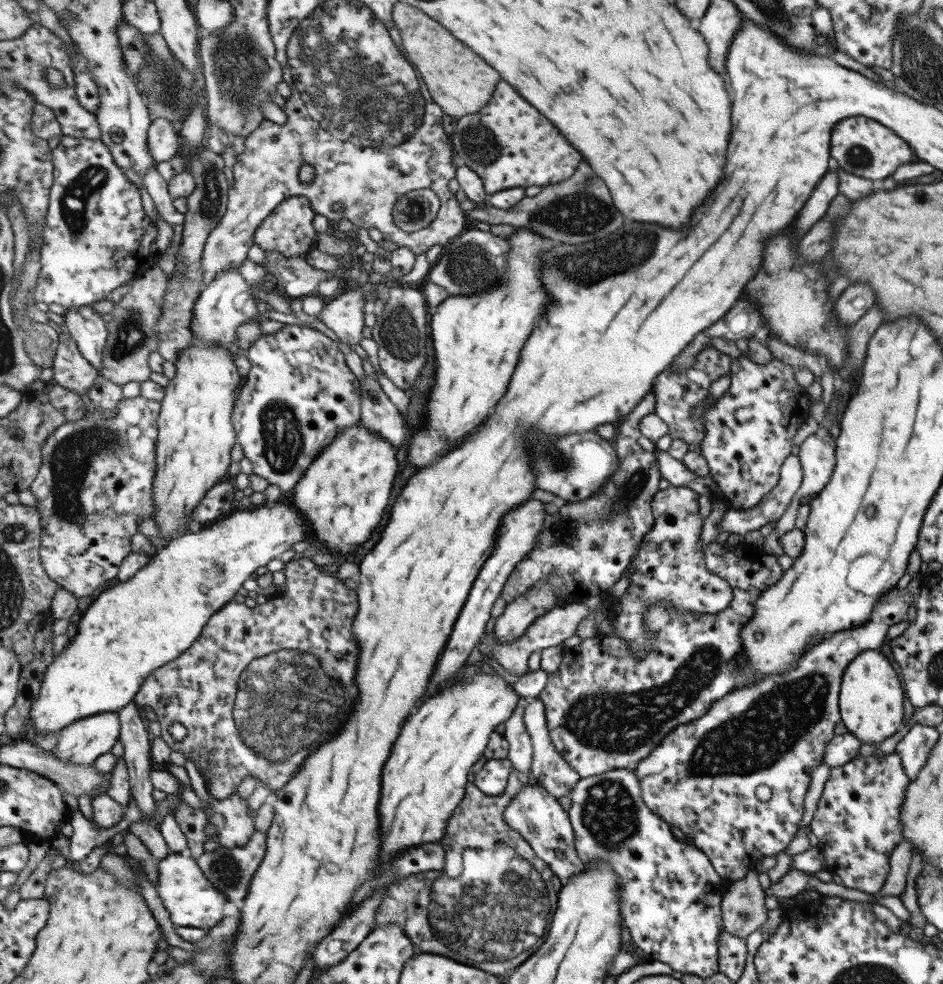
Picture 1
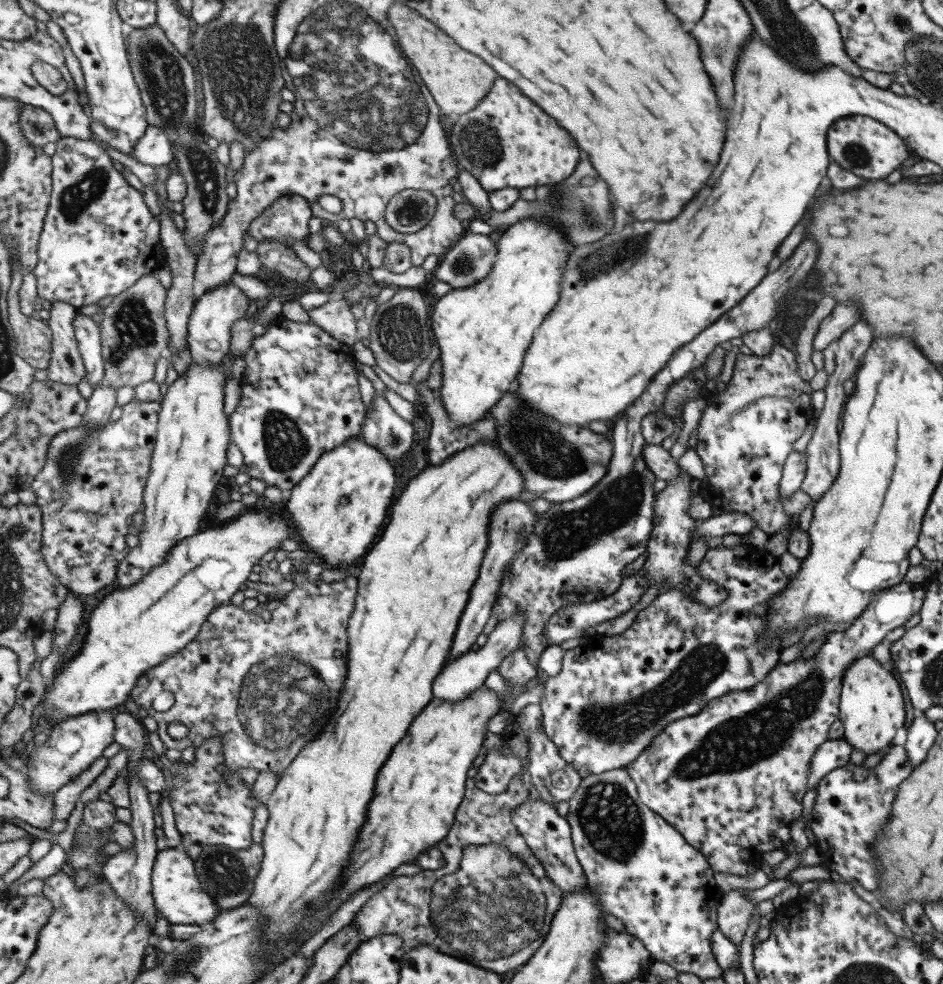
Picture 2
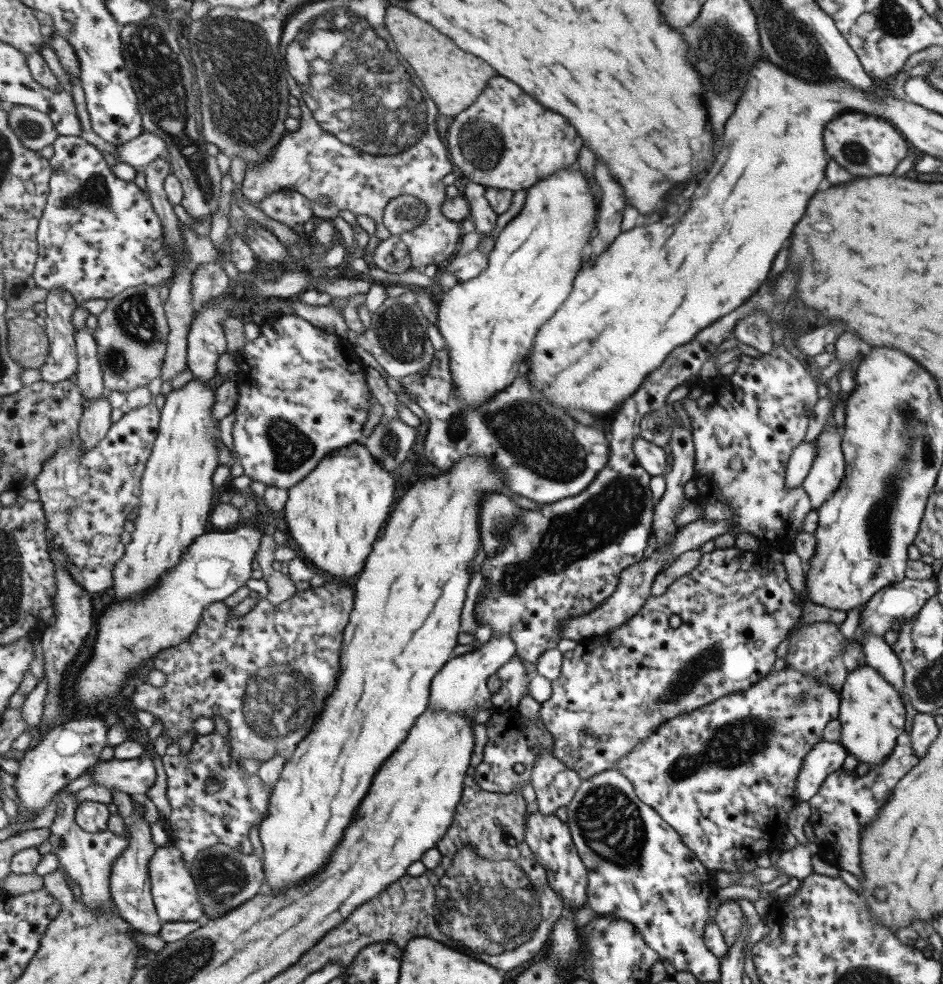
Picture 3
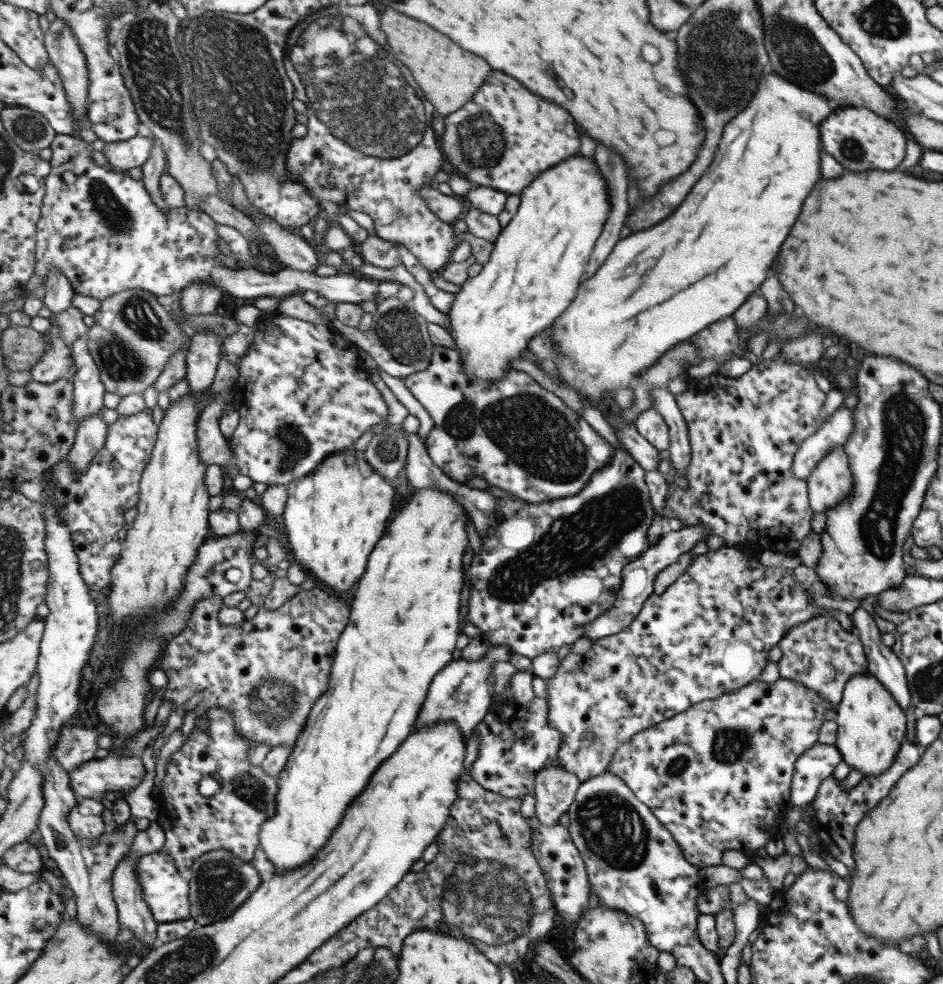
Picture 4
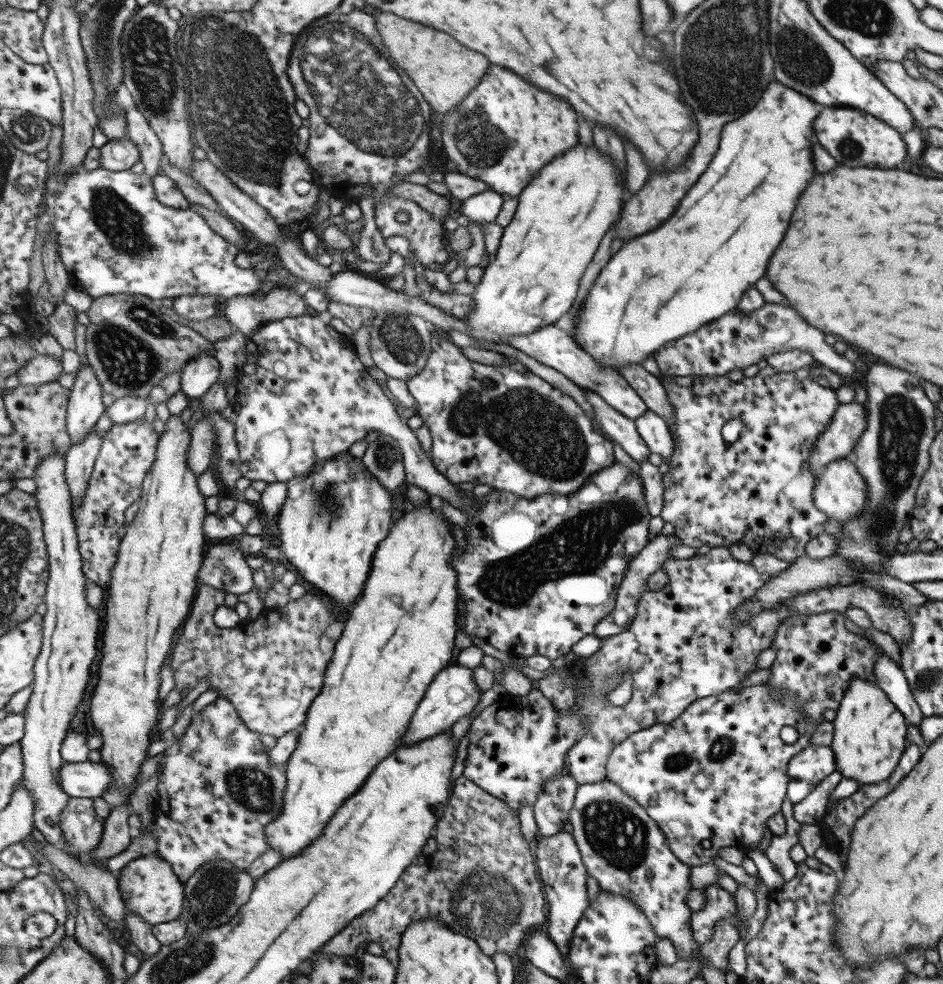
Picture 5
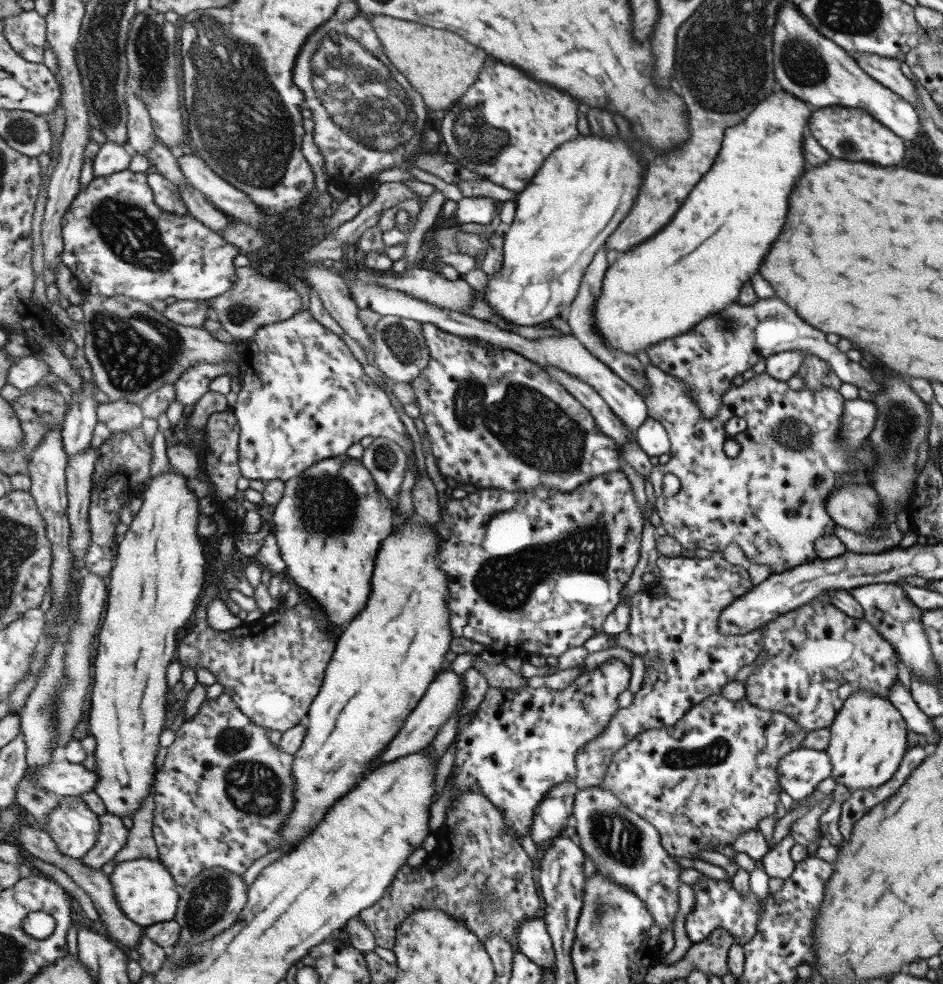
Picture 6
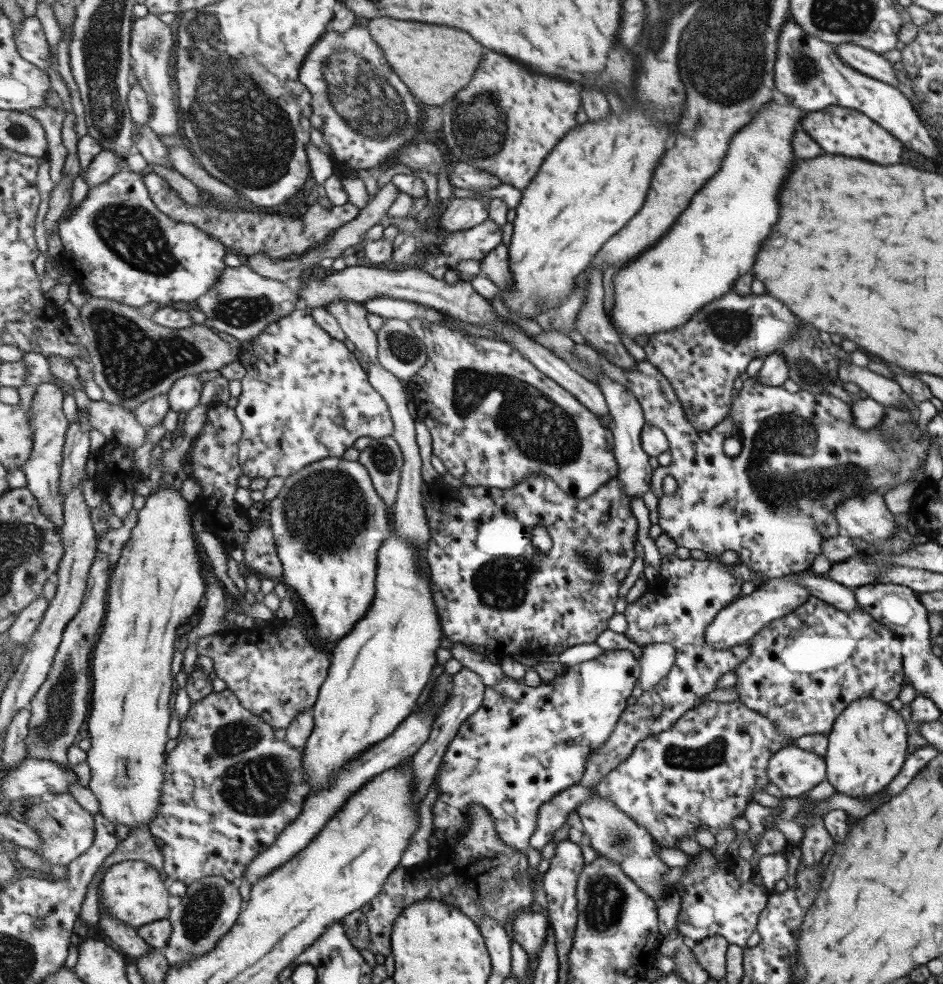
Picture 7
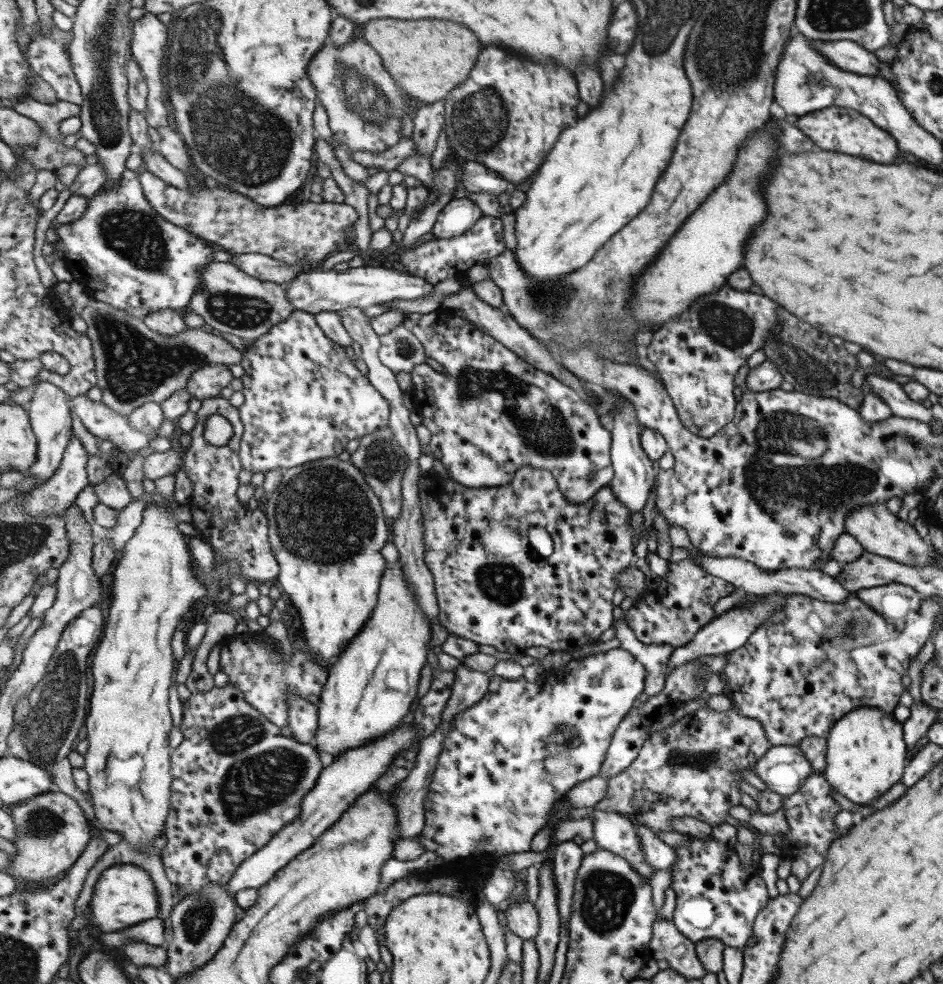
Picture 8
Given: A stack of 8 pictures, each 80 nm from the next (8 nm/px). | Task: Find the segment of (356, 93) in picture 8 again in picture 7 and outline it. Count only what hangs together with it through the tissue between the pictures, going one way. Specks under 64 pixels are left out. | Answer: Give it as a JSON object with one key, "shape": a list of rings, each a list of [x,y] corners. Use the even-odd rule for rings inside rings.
{"shape":[[[355,25],[347,32],[337,32],[330,26],[303,63],[300,78],[312,92],[315,114],[324,118],[320,132],[331,152],[334,174],[339,178],[341,175],[353,177],[359,170],[390,166],[391,155],[411,144],[425,106],[393,70],[384,50],[374,41],[369,26]]]}

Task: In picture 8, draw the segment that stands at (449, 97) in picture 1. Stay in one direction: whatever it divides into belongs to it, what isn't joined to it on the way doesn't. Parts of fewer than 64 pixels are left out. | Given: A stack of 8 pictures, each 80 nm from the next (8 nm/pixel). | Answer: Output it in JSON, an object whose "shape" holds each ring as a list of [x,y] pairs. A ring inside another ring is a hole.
{"shape":[[[373,20],[371,24],[366,23],[363,29],[363,35],[366,40],[369,40],[370,45],[382,56],[385,68],[391,73],[393,78],[408,92],[409,96],[413,100],[423,101],[427,105],[434,104],[439,100],[446,100],[451,91],[455,88],[461,87],[467,79],[470,78],[470,72],[474,70],[475,63],[478,62],[479,52],[481,52],[481,42],[479,38],[475,36],[475,32],[471,32],[471,28],[463,26],[463,24],[457,24],[457,22],[451,22],[451,20]]]}

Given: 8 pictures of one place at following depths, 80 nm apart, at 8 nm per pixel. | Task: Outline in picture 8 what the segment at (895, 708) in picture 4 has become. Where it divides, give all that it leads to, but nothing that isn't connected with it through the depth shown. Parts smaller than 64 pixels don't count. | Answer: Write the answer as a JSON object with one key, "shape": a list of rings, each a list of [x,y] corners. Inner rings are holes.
{"shape":[[[860,707],[843,715],[829,729],[826,738],[826,765],[821,774],[829,783],[830,788],[839,792],[849,802],[869,804],[900,780],[907,763],[905,754],[907,754],[907,749],[903,740],[902,724],[894,719],[893,712],[883,713],[879,709]]]}

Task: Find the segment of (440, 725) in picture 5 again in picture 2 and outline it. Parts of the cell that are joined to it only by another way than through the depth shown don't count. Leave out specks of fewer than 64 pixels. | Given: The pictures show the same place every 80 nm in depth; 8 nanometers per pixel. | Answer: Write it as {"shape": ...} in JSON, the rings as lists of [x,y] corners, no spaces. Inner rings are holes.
{"shape":[[[515,613],[513,617],[509,617],[509,619],[497,624],[495,630],[487,636],[488,641],[484,647],[478,651],[469,652],[465,656],[457,658],[456,661],[449,661],[434,684],[434,698],[446,700],[446,702],[462,702],[462,700],[470,698],[476,690],[479,690],[487,682],[489,674],[493,670],[499,671],[502,662],[511,653],[519,649],[521,640],[523,640],[525,622],[527,621],[525,621],[523,613]]]}

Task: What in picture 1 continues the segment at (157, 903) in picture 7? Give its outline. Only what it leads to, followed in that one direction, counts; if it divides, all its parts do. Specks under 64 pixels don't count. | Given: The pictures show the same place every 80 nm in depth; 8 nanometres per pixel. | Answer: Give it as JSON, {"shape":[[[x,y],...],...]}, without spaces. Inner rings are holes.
{"shape":[[[169,853],[167,858],[160,860],[158,864],[158,896],[166,910],[170,913],[173,925],[179,927],[211,928],[217,926],[223,920],[225,904],[228,898],[224,892],[214,887],[214,884],[206,877],[206,873],[198,865],[198,860],[185,854]]]}

